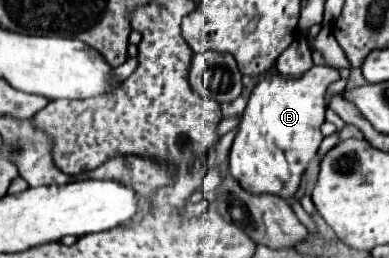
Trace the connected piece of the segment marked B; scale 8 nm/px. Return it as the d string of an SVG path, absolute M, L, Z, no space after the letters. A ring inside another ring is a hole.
M314 66L310 68L302 78L292 80L292 78L282 78L278 72L270 72L268 76L264 76L250 100L248 106L242 114L240 126L238 126L238 134L232 142L230 154L228 154L228 168L230 168L230 176L234 176L234 180L244 188L250 190L254 194L276 194L284 200L294 198L294 194L298 192L300 180L304 170L308 168L308 164L316 158L320 142L322 142L322 134L320 134L320 126L324 124L324 92L328 88L330 82L338 80L338 72L334 68L326 68L326 66Z

